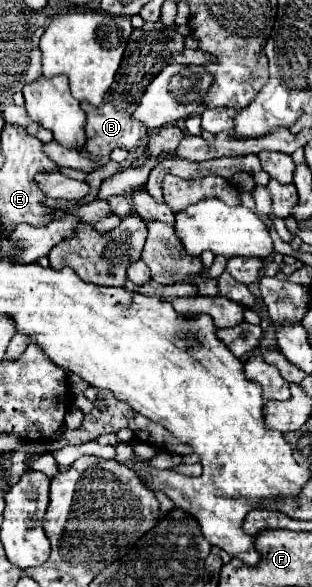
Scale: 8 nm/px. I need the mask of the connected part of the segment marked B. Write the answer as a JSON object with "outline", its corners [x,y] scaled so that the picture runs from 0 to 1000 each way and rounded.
{"outline":[[[468,37],[455,51],[429,51],[385,119],[372,123],[372,140],[359,143],[359,153],[346,153],[346,160],[333,164],[333,181],[308,184],[308,181],[282,181],[282,174],[269,177],[269,191],[276,191],[276,249],[263,249],[269,259],[282,259],[295,269],[340,269],[365,252],[391,252],[410,259],[436,259],[462,235],[474,232],[474,218],[423,201],[423,191],[436,187],[449,164],[462,160],[462,153],[474,150],[474,140],[487,140],[487,129],[500,129],[551,99],[551,92],[571,92],[590,85],[590,61],[571,61],[564,44],[532,48],[519,44],[519,37]]]}

